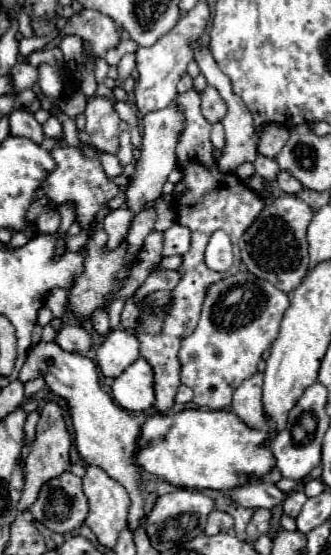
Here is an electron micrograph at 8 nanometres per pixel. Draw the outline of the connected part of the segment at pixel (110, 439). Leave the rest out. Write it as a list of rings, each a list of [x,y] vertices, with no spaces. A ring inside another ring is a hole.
[[[40,340],[38,344],[32,344],[28,348],[26,362],[20,370],[20,382],[34,380],[38,378],[38,374],[42,374],[46,382],[46,390],[50,394],[66,400],[68,412],[72,418],[72,428],[74,428],[74,444],[76,444],[80,458],[90,466],[102,468],[126,488],[130,502],[132,502],[130,514],[128,514],[128,530],[134,534],[136,528],[140,526],[140,520],[144,518],[144,508],[142,508],[144,496],[138,490],[142,470],[132,464],[136,448],[138,448],[140,424],[124,408],[114,404],[114,400],[100,388],[98,368],[86,356],[64,352],[56,342]]]

